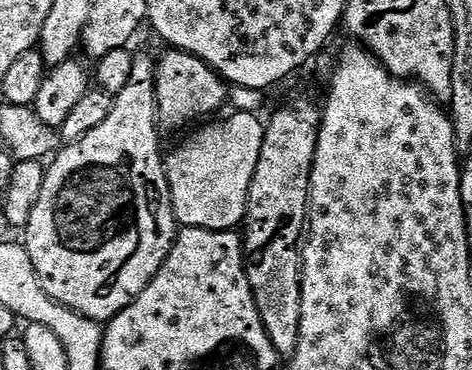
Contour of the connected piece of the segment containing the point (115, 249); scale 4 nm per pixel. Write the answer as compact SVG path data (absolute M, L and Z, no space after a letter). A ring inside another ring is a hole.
M135 55L128 86L114 97L112 114L96 130L84 134L80 142L65 145L49 161L40 202L36 202L36 210L32 210L32 218L24 229L26 249L48 298L89 320L108 322L127 308L152 282L180 231L172 210L164 151L158 145L155 67L153 55Z

